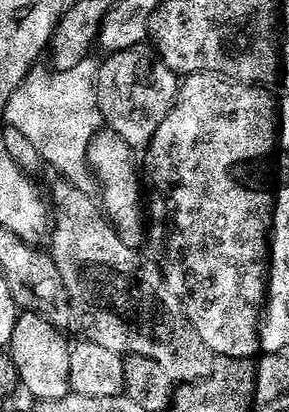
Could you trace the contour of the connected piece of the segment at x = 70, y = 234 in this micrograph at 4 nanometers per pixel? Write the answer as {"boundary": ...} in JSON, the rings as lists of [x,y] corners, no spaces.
{"boundary":[[[57,180],[48,186],[48,202],[52,207],[52,221],[48,226],[48,253],[60,271],[60,280],[64,280],[64,292],[68,292],[70,321],[73,329],[78,329],[85,341],[100,344],[120,355],[135,354],[148,356],[156,360],[176,384],[198,384],[215,373],[215,355],[196,336],[196,328],[188,320],[182,305],[168,292],[164,276],[158,263],[149,253],[141,254],[141,249],[124,244],[120,236],[110,225],[101,205],[94,202],[81,190],[81,185],[70,180]]]}

